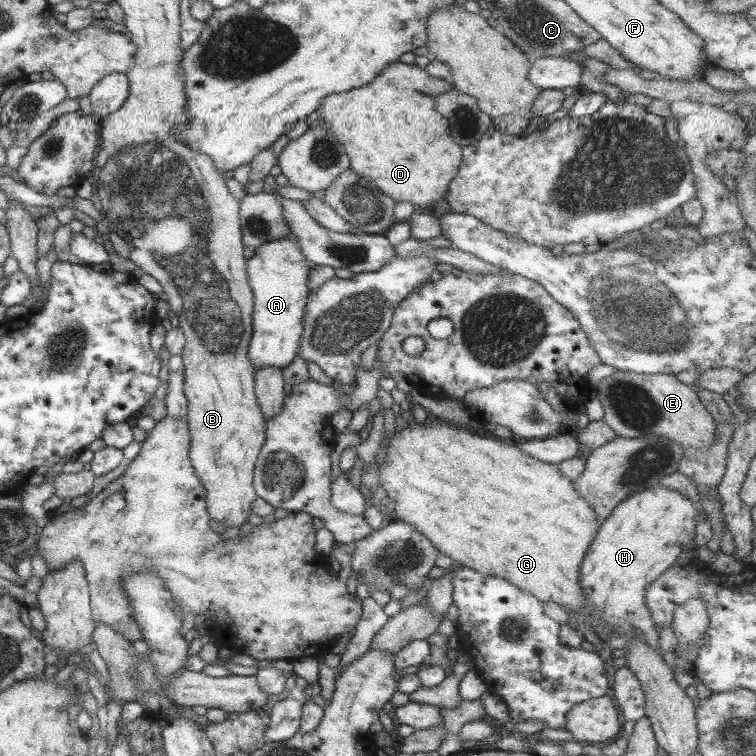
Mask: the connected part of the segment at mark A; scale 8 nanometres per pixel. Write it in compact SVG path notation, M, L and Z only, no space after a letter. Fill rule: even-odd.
M291 235L263 243L247 260L247 274L253 290L253 335L248 354L256 369L264 366L286 368L300 346L304 332L303 318L308 303L310 268L297 240Z

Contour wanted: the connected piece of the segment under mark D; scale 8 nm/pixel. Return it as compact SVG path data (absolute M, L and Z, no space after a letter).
M392 63L382 73L378 73L369 85L324 97L317 112L320 114L320 123L330 128L336 140L343 144L351 162L350 169L358 176L372 181L397 203L412 203L417 209L424 210L436 200L447 196L450 181L459 174L463 147L454 142L449 121L436 111L434 97L412 90L406 78L404 86L390 83L390 68L414 68L414 64Z

